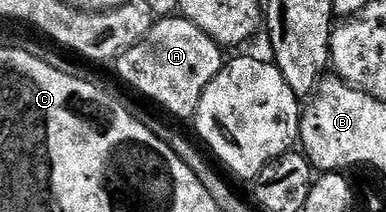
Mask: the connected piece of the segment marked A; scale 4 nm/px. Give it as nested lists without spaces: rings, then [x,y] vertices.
[[[160,17],[153,22],[141,43],[122,52],[114,67],[134,90],[145,95],[145,100],[153,99],[157,108],[165,107],[170,114],[191,120],[206,85],[214,81],[225,62],[226,55],[220,44],[202,33],[198,25],[183,17]]]

